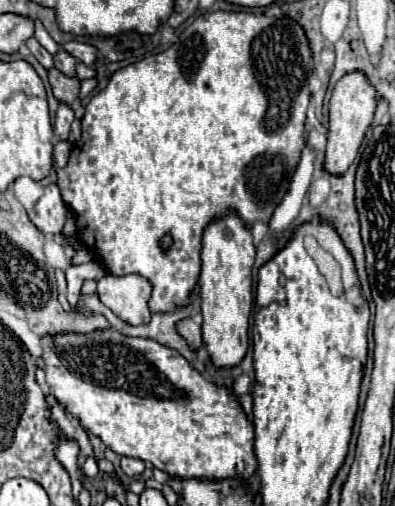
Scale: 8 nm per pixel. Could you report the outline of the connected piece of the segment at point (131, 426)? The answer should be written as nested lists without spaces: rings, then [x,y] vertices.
[[[112,328],[92,334],[42,338],[40,344],[46,360],[46,382],[54,396],[68,406],[84,430],[96,434],[116,454],[140,458],[180,478],[208,478],[216,482],[236,478],[248,482],[254,476],[258,468],[254,456],[254,424],[230,388],[206,380],[180,352],[148,338],[122,336]]]

